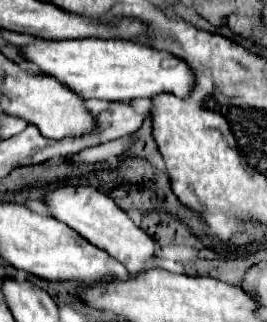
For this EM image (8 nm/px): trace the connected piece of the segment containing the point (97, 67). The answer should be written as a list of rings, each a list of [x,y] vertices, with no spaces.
[[[35,38],[33,42],[19,48],[21,56],[39,66],[43,74],[57,78],[69,90],[81,98],[101,98],[101,100],[133,100],[133,98],[153,98],[161,92],[173,92],[175,96],[187,96],[193,90],[193,72],[177,56],[169,52],[157,52],[147,44],[131,40],[101,40],[101,38],[79,38],[79,40],[43,40]]]

